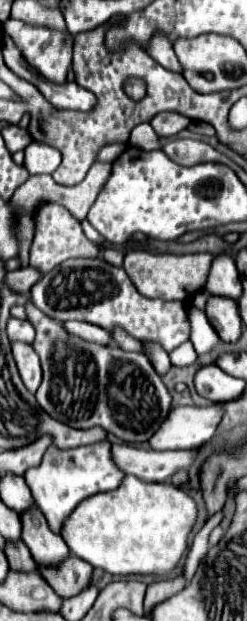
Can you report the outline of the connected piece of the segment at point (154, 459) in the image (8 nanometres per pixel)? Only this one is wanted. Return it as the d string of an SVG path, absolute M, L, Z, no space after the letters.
M113 444L115 460L123 472L141 478L143 482L167 482L179 470L189 470L199 450L175 450L155 452L139 450L127 444Z

